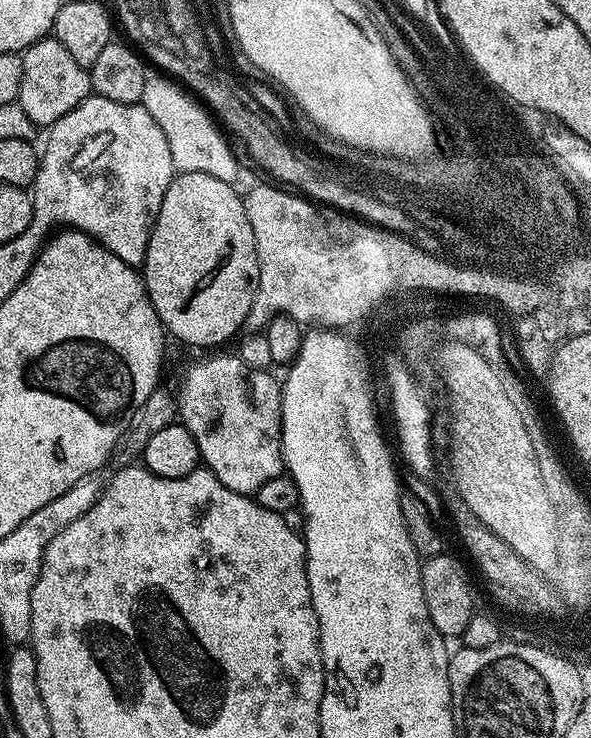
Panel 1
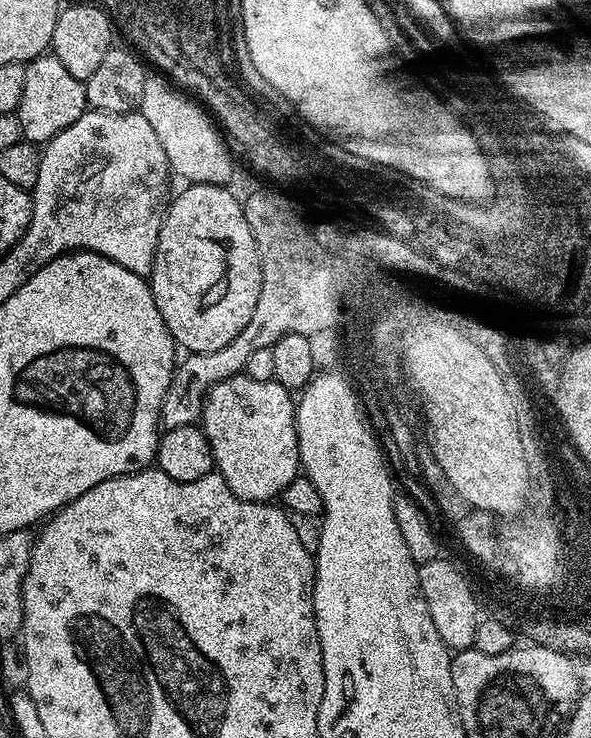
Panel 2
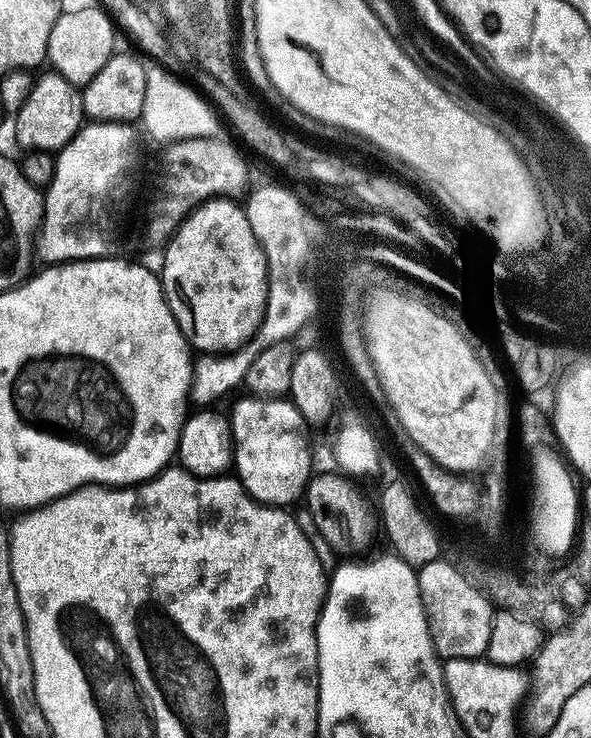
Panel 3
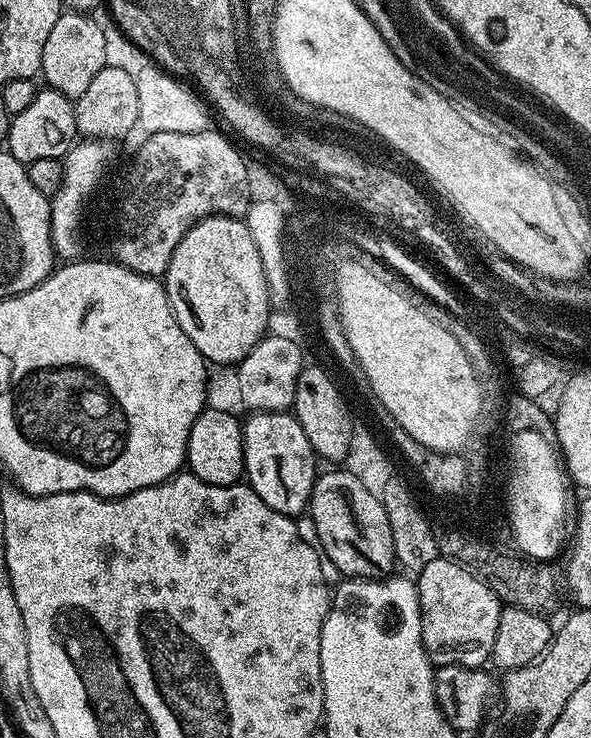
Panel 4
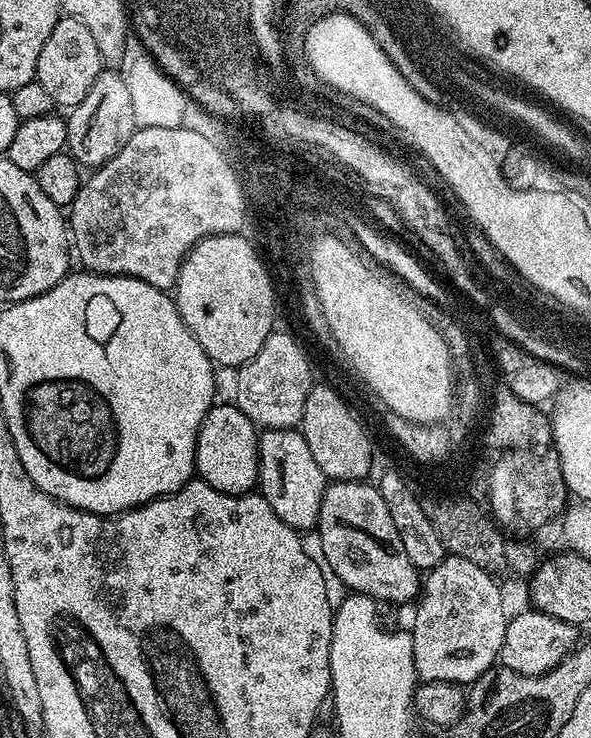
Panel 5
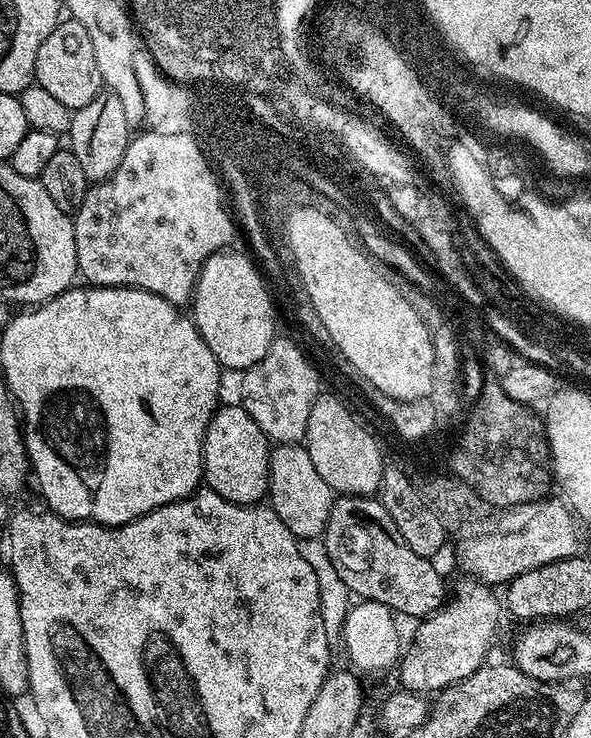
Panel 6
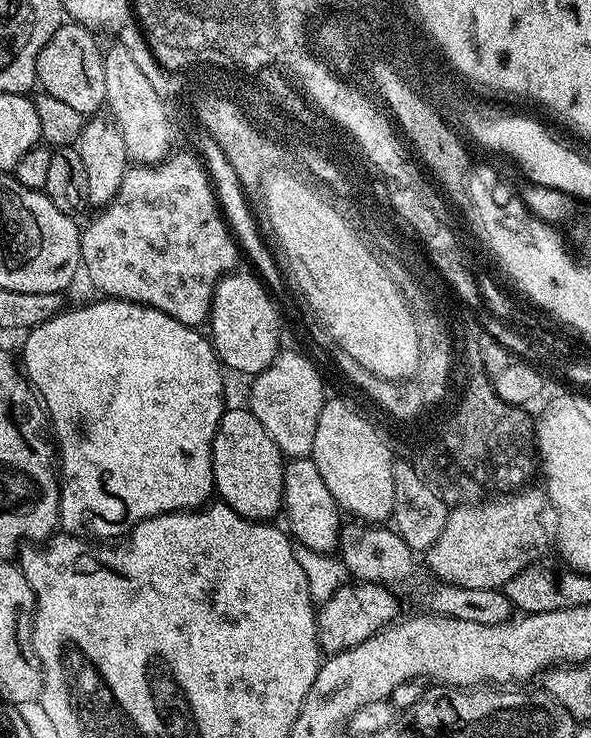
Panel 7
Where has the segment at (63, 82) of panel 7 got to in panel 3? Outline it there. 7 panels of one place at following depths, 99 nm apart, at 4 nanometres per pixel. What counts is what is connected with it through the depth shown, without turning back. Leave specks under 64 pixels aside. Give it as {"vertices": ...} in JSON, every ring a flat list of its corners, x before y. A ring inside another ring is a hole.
{"vertices":[[97,8,61,11,58,22,54,24,54,30,50,32,47,63,51,71,77,86,89,84,94,74,98,74,98,70,102,70,102,66,106,66,108,59,117,51,117,25,107,11]]}

